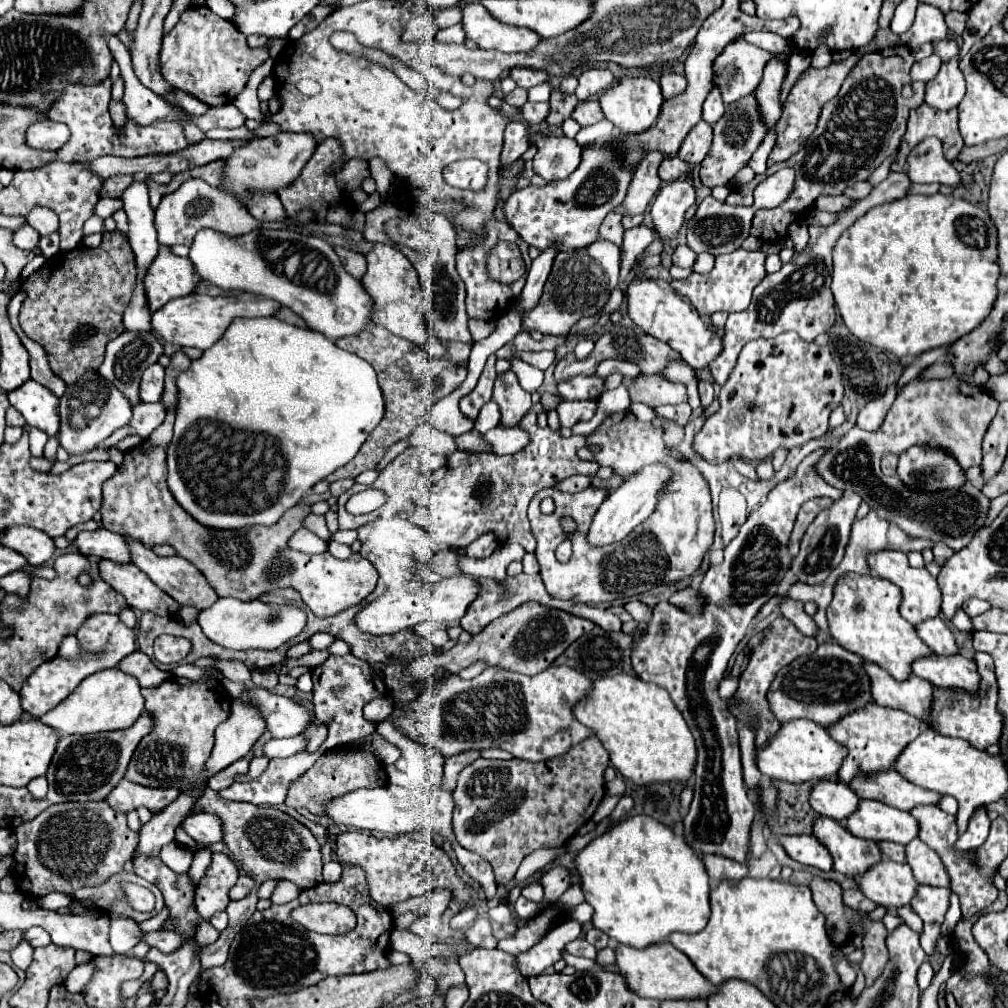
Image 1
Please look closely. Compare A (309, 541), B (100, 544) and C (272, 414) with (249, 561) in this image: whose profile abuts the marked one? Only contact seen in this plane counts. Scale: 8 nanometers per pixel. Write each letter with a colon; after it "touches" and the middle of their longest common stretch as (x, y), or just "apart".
A: touches (298, 549)
B: touches (114, 532)
C: touches (211, 526)

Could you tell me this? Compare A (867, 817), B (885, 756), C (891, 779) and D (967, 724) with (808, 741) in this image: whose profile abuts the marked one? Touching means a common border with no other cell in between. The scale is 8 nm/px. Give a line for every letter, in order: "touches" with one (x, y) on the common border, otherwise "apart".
A: apart
B: touches (840, 744)
C: apart
D: apart

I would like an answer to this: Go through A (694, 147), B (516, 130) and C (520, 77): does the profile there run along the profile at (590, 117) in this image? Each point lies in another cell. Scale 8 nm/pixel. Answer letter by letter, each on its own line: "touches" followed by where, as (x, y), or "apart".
A: apart
B: apart
C: apart

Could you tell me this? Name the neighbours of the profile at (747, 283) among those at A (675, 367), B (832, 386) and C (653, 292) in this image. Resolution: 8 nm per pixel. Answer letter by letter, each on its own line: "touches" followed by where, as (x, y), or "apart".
A: apart
B: apart
C: touches (686, 298)

